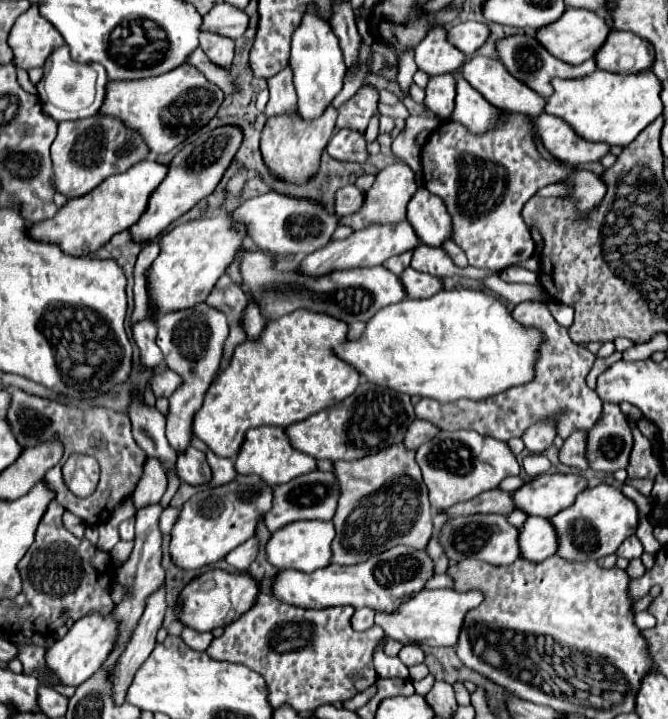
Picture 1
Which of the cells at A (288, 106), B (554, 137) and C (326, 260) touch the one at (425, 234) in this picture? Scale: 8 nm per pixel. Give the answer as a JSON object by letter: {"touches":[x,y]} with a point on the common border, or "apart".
{"A":"apart","B":"apart","C":{"touches":[413,229]}}

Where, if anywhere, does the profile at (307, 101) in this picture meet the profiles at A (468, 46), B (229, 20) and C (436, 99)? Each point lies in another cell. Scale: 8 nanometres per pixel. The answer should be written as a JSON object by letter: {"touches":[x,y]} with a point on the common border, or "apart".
{"A":"apart","B":"apart","C":"apart"}

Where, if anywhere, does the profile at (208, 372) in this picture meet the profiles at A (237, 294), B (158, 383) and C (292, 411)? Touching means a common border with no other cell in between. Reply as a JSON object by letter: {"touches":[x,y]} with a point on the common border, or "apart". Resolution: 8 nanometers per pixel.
{"A":{"touches":[217,309]},"B":{"touches":[179,377]},"C":{"touches":[202,402]}}

